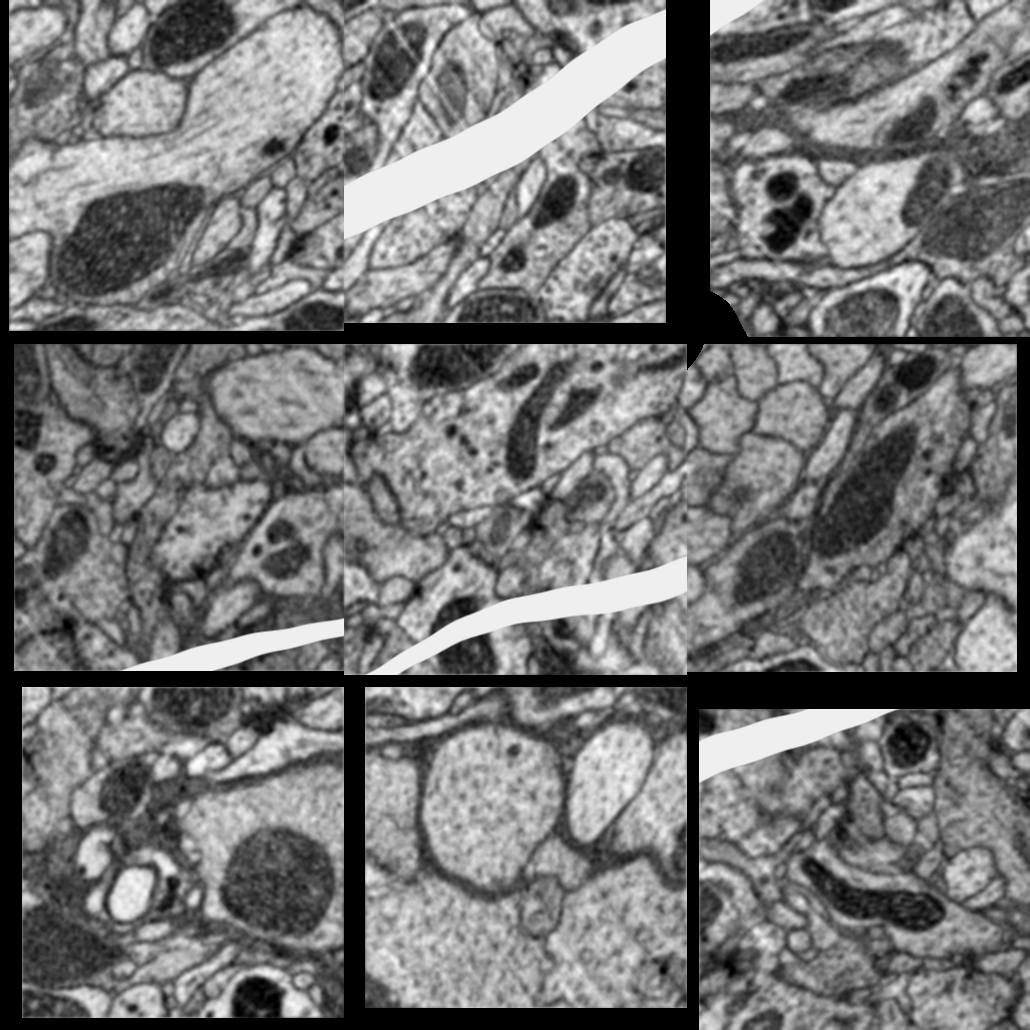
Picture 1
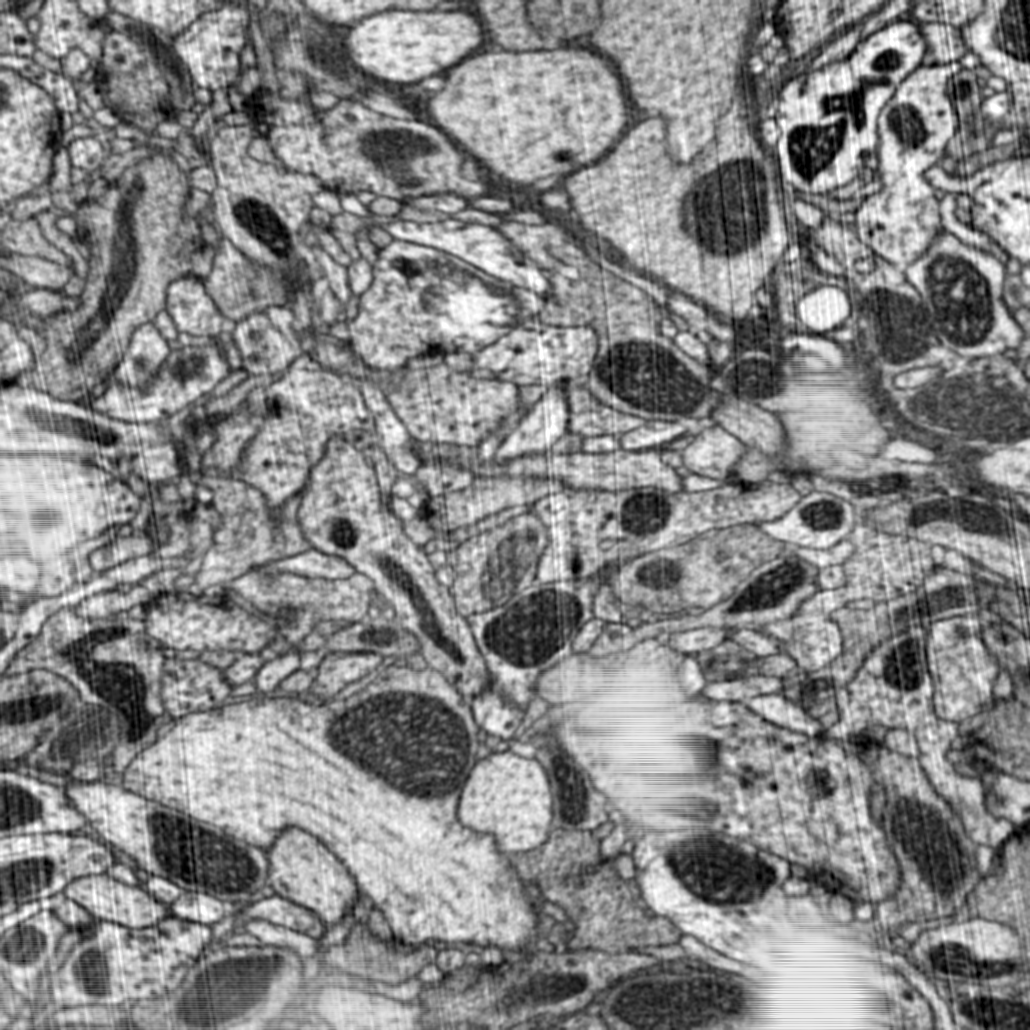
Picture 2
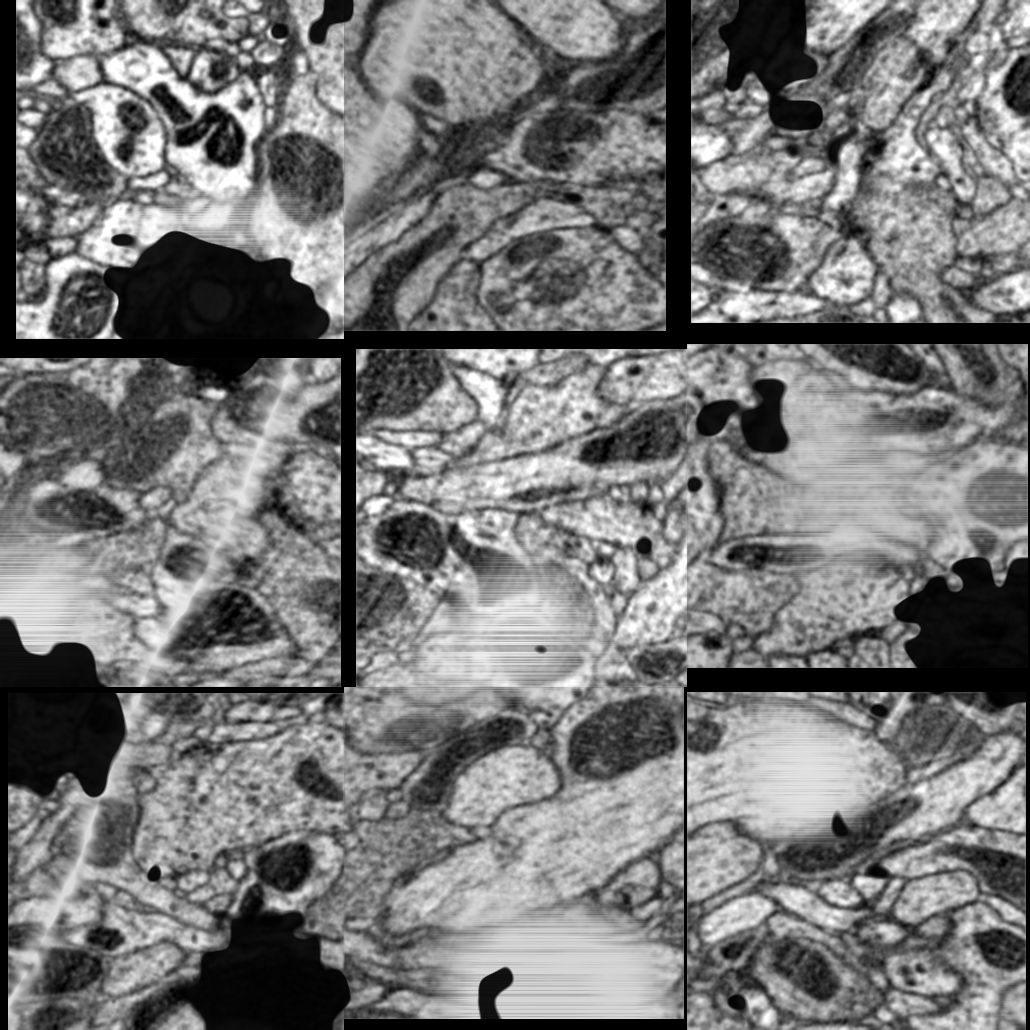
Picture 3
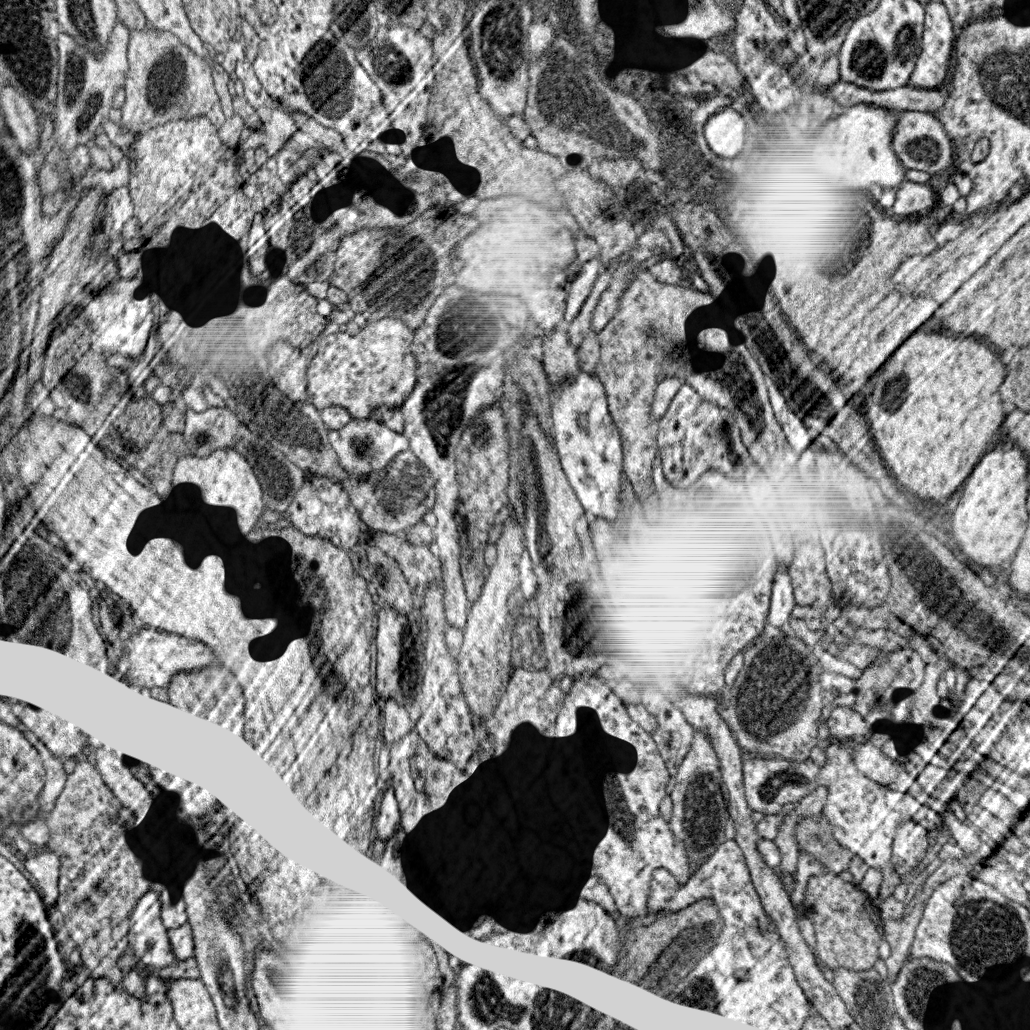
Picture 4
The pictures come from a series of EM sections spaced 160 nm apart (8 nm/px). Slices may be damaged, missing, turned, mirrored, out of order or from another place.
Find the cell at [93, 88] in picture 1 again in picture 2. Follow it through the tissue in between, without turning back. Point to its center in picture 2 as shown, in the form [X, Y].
[280, 912]

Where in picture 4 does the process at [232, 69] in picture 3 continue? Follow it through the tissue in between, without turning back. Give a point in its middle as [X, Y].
[920, 143]

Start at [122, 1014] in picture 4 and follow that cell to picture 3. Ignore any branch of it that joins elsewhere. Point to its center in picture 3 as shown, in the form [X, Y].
[990, 955]

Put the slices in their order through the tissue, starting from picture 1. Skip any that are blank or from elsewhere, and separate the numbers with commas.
1, 2, 3, 4

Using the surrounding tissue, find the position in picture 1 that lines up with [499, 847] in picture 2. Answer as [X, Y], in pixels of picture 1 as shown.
[975, 622]

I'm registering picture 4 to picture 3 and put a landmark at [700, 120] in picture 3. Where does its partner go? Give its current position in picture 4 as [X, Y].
[898, 638]

